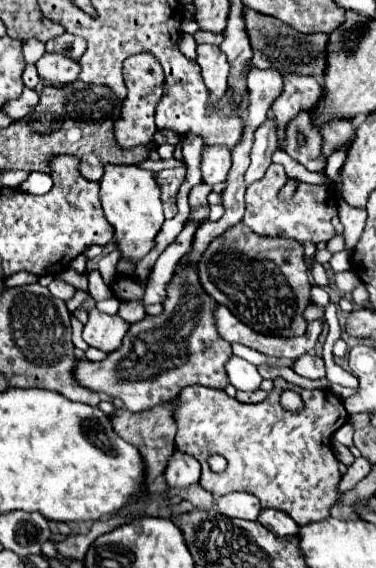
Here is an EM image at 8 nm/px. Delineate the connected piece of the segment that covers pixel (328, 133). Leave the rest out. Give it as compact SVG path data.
M330 122L334 126L322 126L318 132L324 138L324 158L328 158L334 150L348 148L354 140L354 126L350 122Z

